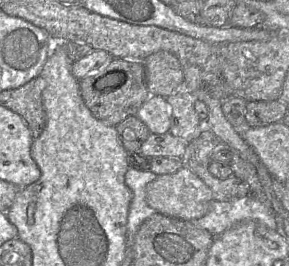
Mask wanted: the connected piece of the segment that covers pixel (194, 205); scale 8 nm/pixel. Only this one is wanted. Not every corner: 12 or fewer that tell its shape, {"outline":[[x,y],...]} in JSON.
{"outline":[[188,167],[148,183],[156,213],[183,221],[207,214],[211,189]]}

